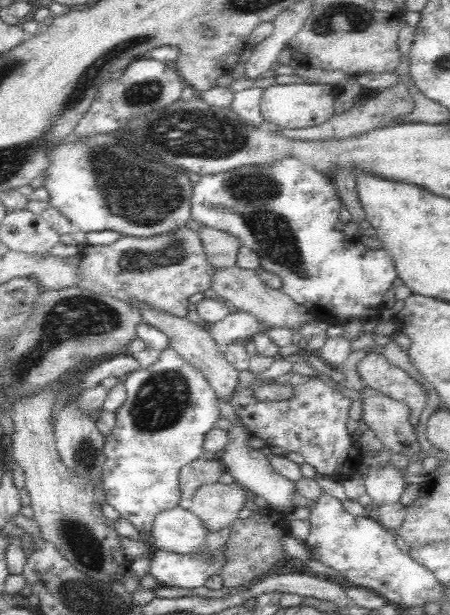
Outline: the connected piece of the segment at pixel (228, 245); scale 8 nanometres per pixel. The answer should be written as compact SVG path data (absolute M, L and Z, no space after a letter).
M201 225L198 230L208 262L218 270L237 264L239 240L230 233Z

